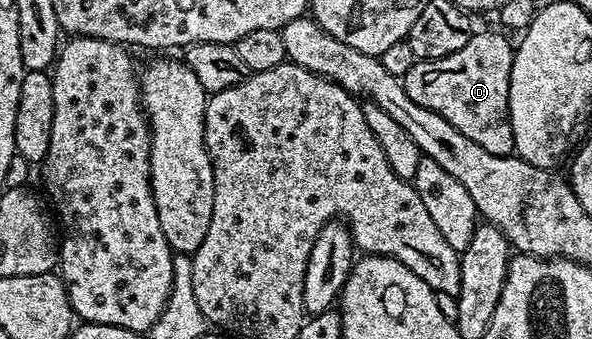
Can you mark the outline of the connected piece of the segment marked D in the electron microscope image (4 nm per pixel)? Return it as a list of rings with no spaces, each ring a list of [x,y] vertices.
[[[495,31],[472,34],[471,40],[457,53],[444,59],[417,61],[413,69],[402,76],[403,88],[417,105],[441,113],[441,117],[461,129],[469,141],[477,141],[481,149],[489,149],[494,155],[509,155],[515,149],[509,115],[509,79],[515,52],[513,43],[503,35]]]

